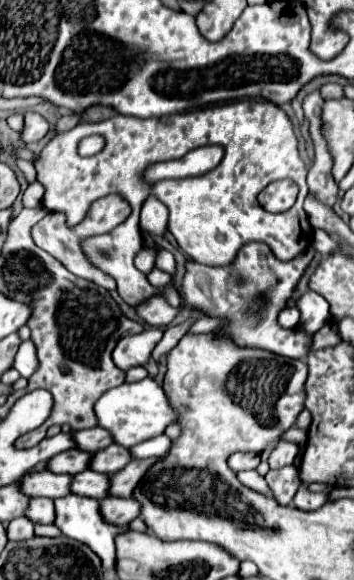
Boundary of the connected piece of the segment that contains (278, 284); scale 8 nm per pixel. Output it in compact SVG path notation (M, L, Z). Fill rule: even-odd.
M248 243L240 249L240 255L230 267L208 267L202 263L196 263L192 259L186 259L186 273L180 285L180 299L182 305L174 309L174 313L166 313L162 317L162 327L170 323L170 317L178 317L182 309L198 309L206 317L222 319L224 325L216 331L222 337L230 337L238 347L254 347L254 349L266 349L270 353L290 357L290 359L304 359L312 347L312 333L306 333L302 327L284 329L278 325L278 313L286 307L288 299L292 297L300 277L304 275L306 267L310 265L316 249L308 247L304 253L294 257L288 263L278 261L272 257L270 249L264 243ZM264 293L268 299L268 305L260 317L260 321L250 321L248 309L256 295Z

